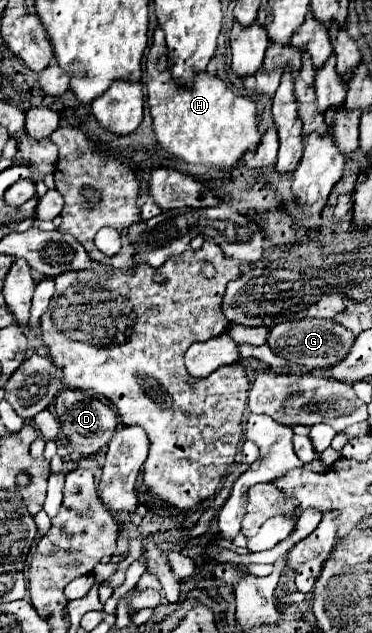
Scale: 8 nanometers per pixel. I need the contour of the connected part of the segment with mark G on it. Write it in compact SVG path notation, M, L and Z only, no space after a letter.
M299 319L279 323L269 329L269 341L267 341L267 345L277 357L283 357L297 365L305 365L309 371L335 367L339 361L345 359L353 343L355 335L331 319Z

